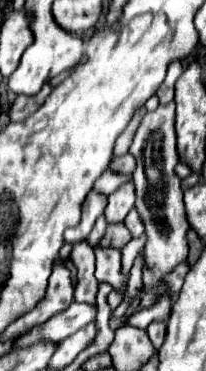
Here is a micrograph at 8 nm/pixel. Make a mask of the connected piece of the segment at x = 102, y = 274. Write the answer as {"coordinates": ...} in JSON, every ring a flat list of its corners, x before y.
{"coordinates":[[97,247,95,257,97,257,97,269,95,269,97,281,107,281,115,291,119,291,125,297,129,275,123,273,121,251,115,247]]}

